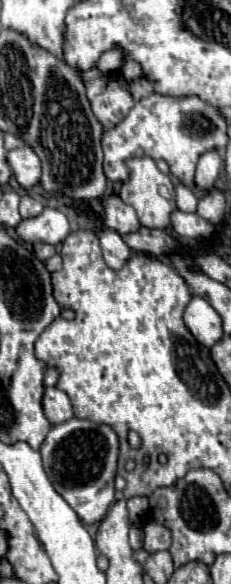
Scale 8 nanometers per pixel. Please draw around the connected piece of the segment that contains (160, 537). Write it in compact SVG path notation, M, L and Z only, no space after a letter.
M145 522L145 542L143 548L147 552L159 552L159 550L169 550L171 546L171 534L167 526L161 526L159 522Z

